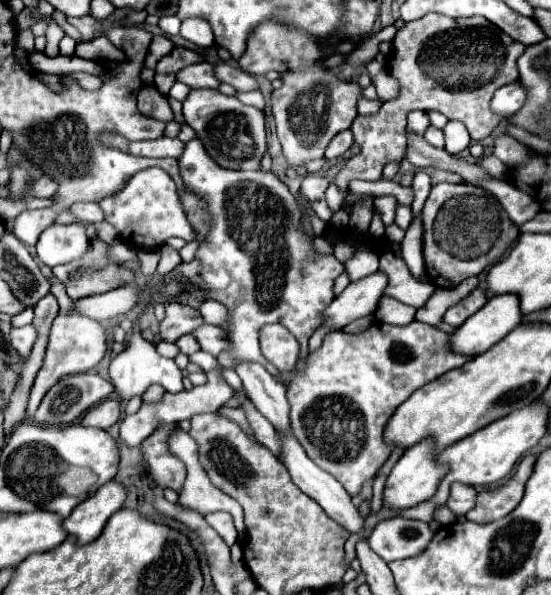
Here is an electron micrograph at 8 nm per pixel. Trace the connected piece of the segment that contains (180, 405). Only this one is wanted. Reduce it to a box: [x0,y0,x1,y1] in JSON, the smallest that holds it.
[119,372,233,446]

